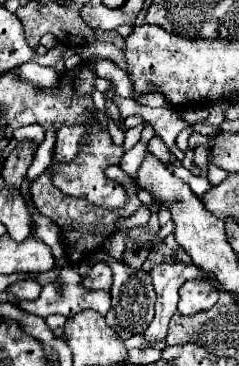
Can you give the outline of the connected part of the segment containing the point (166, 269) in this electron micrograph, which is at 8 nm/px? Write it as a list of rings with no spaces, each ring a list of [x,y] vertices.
[[[161,264],[157,268],[151,270],[151,280],[153,280],[153,288],[157,294],[157,304],[155,304],[155,318],[149,324],[149,328],[145,330],[145,342],[143,342],[143,350],[153,348],[153,344],[161,342],[167,336],[167,324],[171,320],[171,316],[177,310],[177,302],[179,302],[179,288],[193,278],[213,278],[207,272],[201,272],[201,268],[197,268],[195,264]]]

